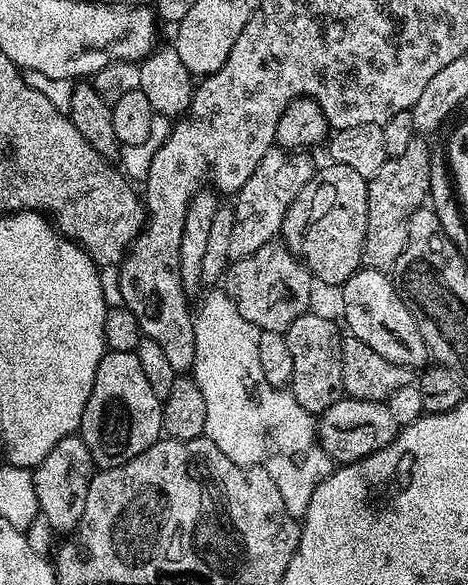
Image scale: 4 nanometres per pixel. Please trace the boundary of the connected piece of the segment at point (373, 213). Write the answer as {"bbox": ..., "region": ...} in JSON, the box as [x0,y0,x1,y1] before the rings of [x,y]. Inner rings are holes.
{"bbox":[363,136,432,271],"region":[[[417,136],[405,148],[402,156],[388,158],[381,169],[368,181],[368,228],[365,230],[365,248],[363,249],[363,266],[373,269],[390,271],[397,264],[397,256],[405,252],[405,240],[409,240],[409,216],[417,212],[428,201],[430,192],[430,156],[432,147],[427,144],[426,137]]]}

